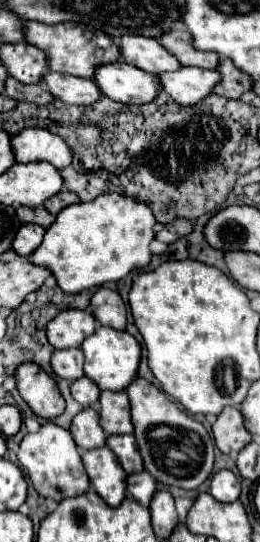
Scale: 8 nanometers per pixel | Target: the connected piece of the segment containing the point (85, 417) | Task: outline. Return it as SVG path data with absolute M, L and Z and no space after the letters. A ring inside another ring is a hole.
M91 407L83 409L79 415L75 415L71 423L71 435L81 449L95 449L103 447L107 435L103 433L103 427L99 425L99 413Z

